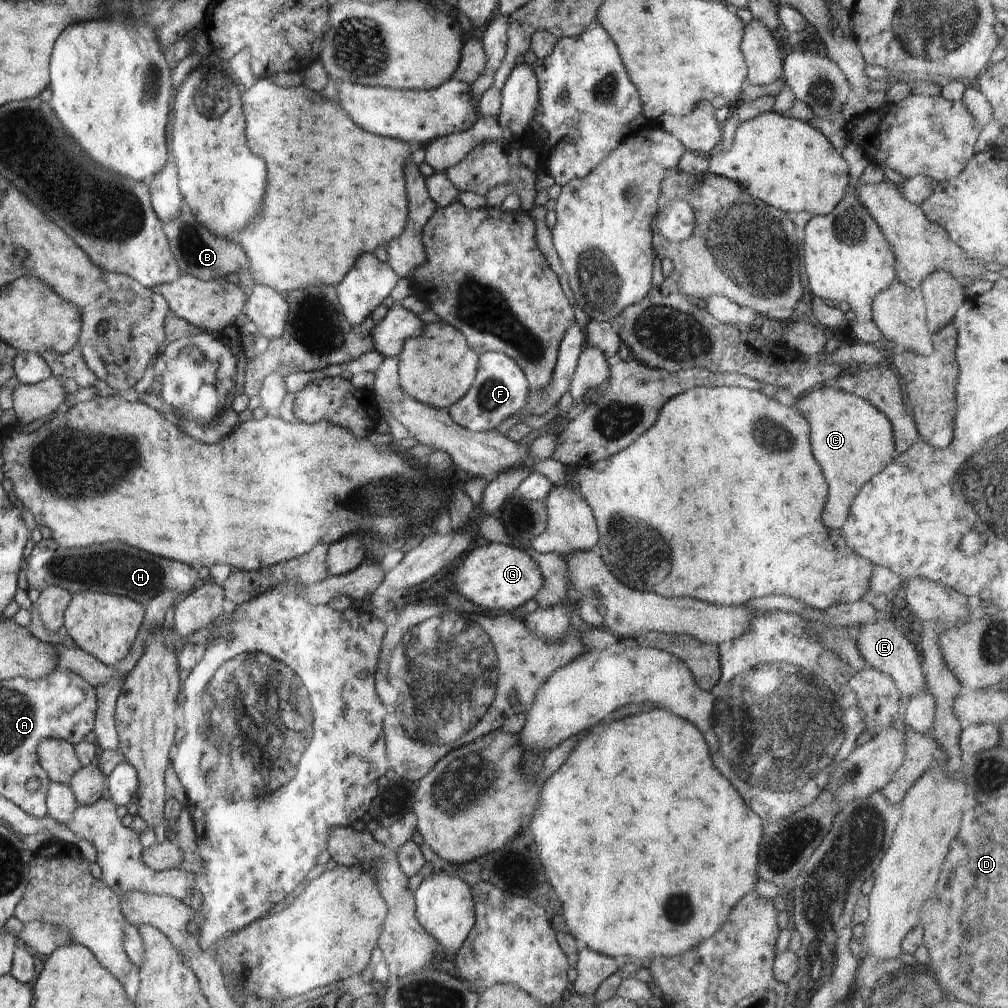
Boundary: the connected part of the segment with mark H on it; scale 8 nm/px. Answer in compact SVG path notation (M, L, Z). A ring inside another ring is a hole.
M52 538L42 539L30 552L25 572L28 590L42 591L51 585L66 589L71 595L83 591L111 593L140 603L152 601L166 590L181 597L194 591L201 583L192 566L158 558L120 542L64 549L57 546Z

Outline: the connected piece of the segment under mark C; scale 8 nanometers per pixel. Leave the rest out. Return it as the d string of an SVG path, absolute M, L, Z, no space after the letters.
M832 384L819 386L796 401L795 408L802 410L804 418L812 424L814 458L822 466L828 480L830 494L822 520L828 528L843 527L856 494L876 474L879 474L896 457L893 427L872 404L860 396L843 392Z

